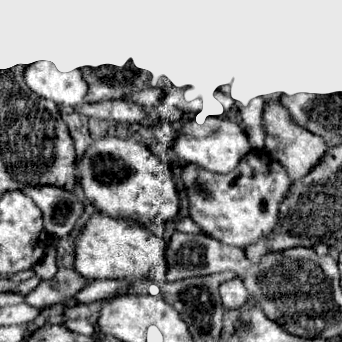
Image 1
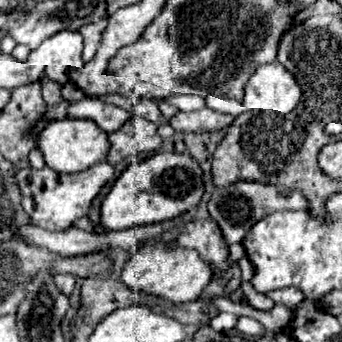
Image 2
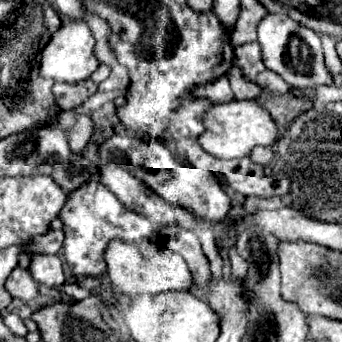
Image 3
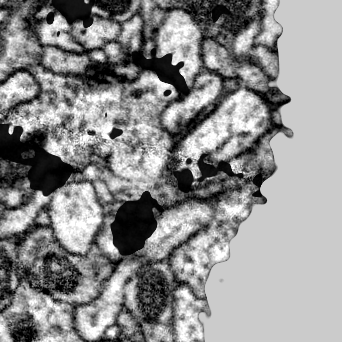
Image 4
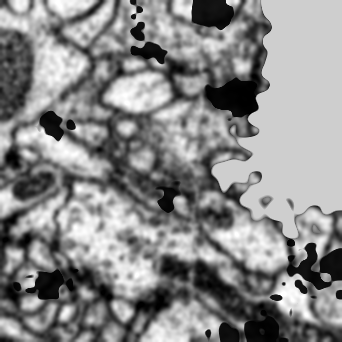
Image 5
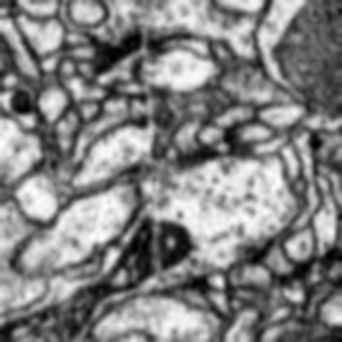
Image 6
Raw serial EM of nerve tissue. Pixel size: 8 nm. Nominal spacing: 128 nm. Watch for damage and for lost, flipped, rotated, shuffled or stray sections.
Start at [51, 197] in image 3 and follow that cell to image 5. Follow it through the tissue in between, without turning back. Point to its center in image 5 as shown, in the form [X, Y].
[39, 222]

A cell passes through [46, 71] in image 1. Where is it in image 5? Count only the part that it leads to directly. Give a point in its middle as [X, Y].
[137, 95]

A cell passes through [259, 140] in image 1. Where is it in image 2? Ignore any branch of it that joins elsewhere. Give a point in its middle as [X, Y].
[123, 28]

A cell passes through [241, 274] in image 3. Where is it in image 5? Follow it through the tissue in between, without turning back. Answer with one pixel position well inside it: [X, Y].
[259, 285]

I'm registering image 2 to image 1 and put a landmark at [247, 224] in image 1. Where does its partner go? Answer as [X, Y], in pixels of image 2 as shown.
[48, 223]

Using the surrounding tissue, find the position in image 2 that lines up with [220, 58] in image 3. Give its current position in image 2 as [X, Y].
[75, 77]

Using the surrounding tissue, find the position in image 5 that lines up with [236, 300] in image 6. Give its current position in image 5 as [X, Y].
[111, 320]

